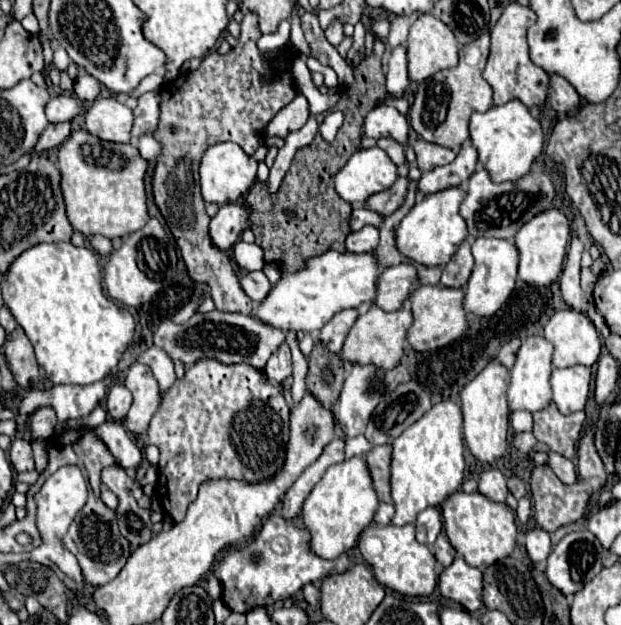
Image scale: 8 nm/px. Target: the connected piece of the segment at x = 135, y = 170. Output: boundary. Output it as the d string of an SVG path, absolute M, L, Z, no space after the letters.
M75 129L59 147L57 167L63 179L61 187L69 223L83 235L125 237L149 221L143 183L147 161L141 159L135 145L101 141L83 129Z

